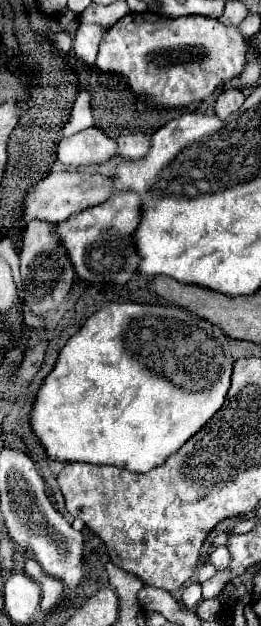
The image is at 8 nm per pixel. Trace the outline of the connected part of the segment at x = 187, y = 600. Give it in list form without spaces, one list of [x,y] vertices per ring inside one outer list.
[[[190,583],[190,585],[186,585],[184,587],[184,591],[182,591],[182,605],[186,607],[186,609],[190,609],[190,607],[194,607],[194,605],[198,605],[200,603],[200,583]]]

